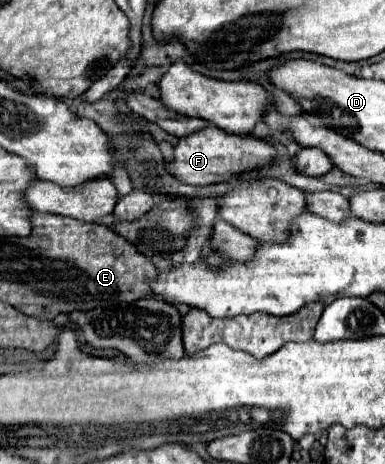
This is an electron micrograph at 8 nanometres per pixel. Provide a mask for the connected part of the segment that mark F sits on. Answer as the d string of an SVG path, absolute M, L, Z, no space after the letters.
M209 125L201 131L195 131L193 135L179 137L177 145L173 147L173 159L171 161L163 159L163 167L181 183L209 185L209 183L227 181L235 173L243 173L253 167L267 165L273 161L273 157L275 157L275 149L267 141L251 135L245 135L245 137L233 135L215 125Z

